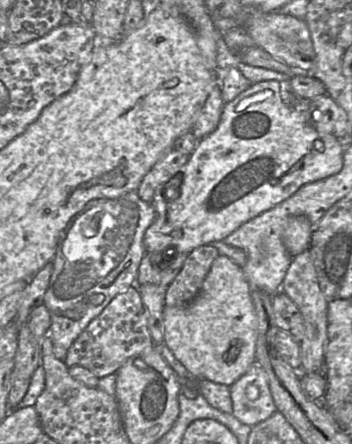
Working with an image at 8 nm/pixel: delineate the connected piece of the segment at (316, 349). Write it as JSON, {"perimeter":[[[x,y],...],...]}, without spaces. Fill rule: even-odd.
{"perimeter":[[[310,249],[293,257],[280,290],[294,302],[304,321],[304,334],[299,343],[300,372],[323,372],[327,342],[327,302],[319,286]]]}

